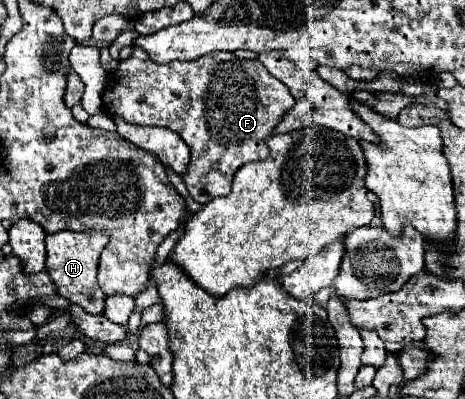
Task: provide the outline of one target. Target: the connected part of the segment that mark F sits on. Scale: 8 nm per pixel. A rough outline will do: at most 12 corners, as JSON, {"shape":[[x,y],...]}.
{"shape":[[132,47],[102,101],[190,147],[202,205],[294,105],[258,59],[158,65]]}

